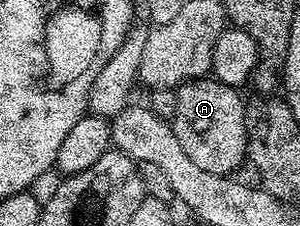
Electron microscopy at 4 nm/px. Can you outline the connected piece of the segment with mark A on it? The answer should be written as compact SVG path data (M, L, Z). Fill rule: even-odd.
M213 77L191 79L177 88L178 112L172 118L176 141L184 153L200 169L217 175L235 174L238 166L247 162L248 113L242 104L243 92L229 87Z

